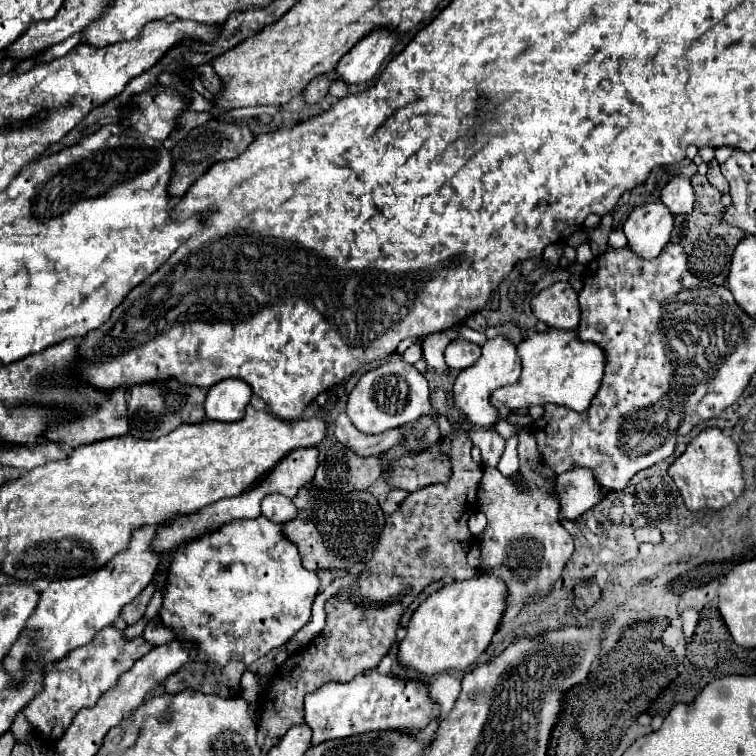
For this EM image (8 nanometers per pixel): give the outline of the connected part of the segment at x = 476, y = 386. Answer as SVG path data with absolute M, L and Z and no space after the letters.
M496 336L482 346L480 360L456 376L456 382L452 388L452 404L462 414L462 418L472 426L492 428L500 420L500 412L490 402L492 392L500 386L514 384L518 378L520 378L520 358L516 354L516 346L502 336Z

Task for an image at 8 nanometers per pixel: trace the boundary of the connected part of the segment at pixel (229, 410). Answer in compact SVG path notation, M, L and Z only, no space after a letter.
M238 378L222 380L208 390L204 408L206 418L218 422L238 422L252 398L252 388Z

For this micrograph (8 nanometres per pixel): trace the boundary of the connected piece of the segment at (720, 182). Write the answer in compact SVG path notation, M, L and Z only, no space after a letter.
M714 158L712 162L708 162L708 174L706 174L706 178L724 194L724 192L728 192L728 182L726 182L726 178L720 174L720 168L718 168L718 160Z

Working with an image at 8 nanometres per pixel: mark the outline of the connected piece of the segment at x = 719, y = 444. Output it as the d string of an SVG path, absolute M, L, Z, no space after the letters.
M704 428L686 448L682 456L678 456L668 474L672 476L676 488L682 494L684 506L690 512L700 510L722 510L736 502L744 492L744 476L740 466L740 452L732 438L724 436L720 428Z

